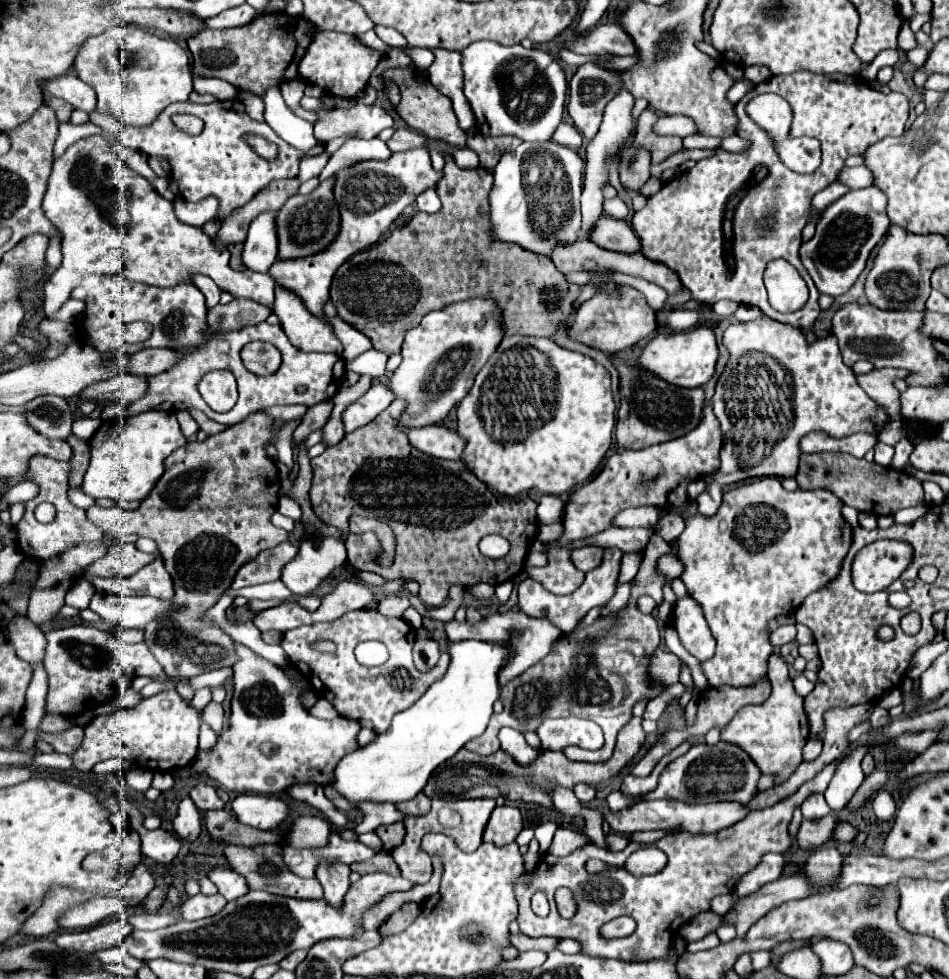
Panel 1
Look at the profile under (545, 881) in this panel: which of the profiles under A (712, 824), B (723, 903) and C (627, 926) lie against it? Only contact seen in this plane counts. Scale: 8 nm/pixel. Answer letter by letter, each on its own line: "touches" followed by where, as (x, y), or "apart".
A: touches (711, 832)
B: touches (718, 895)
C: touches (615, 918)

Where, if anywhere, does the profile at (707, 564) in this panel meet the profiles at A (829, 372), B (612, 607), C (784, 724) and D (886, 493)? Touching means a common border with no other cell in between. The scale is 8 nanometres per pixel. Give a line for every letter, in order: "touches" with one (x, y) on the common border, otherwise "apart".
A: touches (721, 500)
B: apart
C: touches (767, 661)
D: touches (826, 490)

